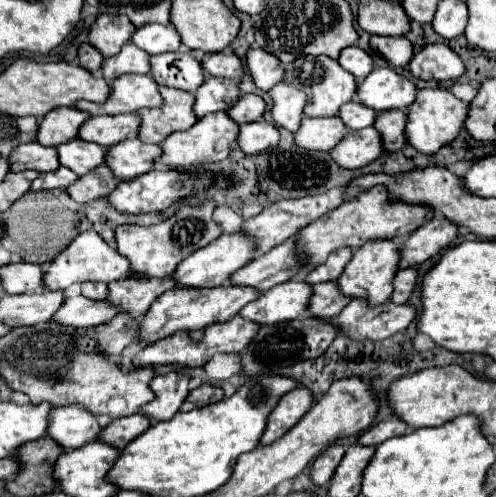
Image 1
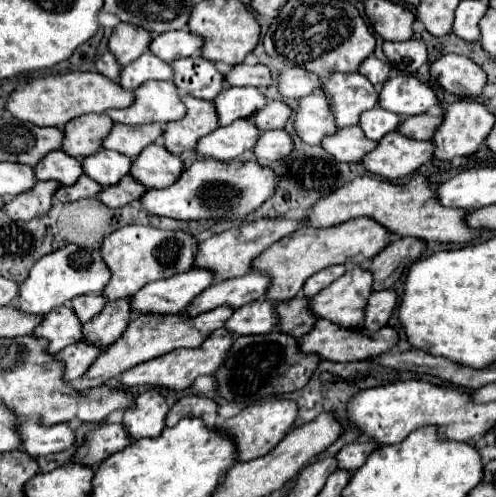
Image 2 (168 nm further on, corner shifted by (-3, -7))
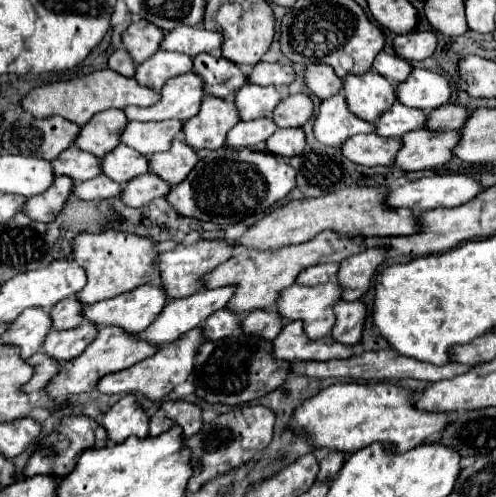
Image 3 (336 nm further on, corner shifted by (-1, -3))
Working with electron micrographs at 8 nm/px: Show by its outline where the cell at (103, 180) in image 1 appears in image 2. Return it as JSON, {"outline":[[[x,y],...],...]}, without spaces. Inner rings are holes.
{"outline":[[[125,175],[119,183],[115,183],[115,187],[103,187],[103,191],[97,195],[97,199],[107,203],[107,207],[125,207],[127,203],[137,201],[145,189],[147,189],[145,185],[141,185],[135,179],[129,179],[129,175]]]}

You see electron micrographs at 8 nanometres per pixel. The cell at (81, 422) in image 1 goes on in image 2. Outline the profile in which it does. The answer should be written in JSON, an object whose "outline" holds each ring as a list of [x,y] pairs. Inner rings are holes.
{"outline":[[[21,419],[19,431],[23,435],[23,451],[33,457],[59,453],[75,443],[75,429],[67,423],[47,427],[39,419]]]}

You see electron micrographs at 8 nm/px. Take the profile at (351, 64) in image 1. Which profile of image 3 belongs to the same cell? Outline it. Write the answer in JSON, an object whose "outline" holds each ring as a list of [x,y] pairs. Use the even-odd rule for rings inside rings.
{"outline":[[[381,51],[377,55],[377,59],[373,61],[373,71],[381,73],[383,77],[391,79],[393,83],[403,83],[407,77],[409,77],[409,71],[411,71],[411,63],[397,57],[397,55],[389,55],[385,51]]]}

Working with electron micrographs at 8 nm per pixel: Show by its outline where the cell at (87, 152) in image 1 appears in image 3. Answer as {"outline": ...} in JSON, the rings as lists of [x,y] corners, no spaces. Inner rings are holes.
{"outline":[[[119,145],[107,157],[101,159],[101,167],[107,177],[125,185],[131,179],[149,171],[149,159],[127,145]]]}

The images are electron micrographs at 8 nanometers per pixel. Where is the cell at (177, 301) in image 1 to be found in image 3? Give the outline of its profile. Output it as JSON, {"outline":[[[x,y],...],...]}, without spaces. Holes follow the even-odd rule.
{"outline":[[[101,327],[99,333],[97,333],[97,337],[93,339],[93,343],[89,343],[89,347],[81,355],[77,355],[75,359],[69,359],[69,361],[61,363],[61,371],[57,373],[57,377],[53,377],[49,381],[49,387],[45,387],[45,391],[53,399],[57,399],[57,397],[63,399],[63,397],[69,397],[69,395],[89,393],[89,391],[95,389],[97,381],[103,375],[127,369],[127,367],[139,363],[141,359],[151,357],[155,351],[157,351],[155,345],[139,341],[135,335],[127,335],[119,327]]]}

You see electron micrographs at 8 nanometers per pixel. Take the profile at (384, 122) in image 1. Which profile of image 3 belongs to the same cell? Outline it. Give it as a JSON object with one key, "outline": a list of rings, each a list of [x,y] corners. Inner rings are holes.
{"outline":[[[447,103],[447,105],[441,105],[439,109],[429,113],[427,129],[433,129],[433,131],[461,129],[465,125],[467,117],[469,117],[469,111],[465,107],[455,105],[455,103]]]}

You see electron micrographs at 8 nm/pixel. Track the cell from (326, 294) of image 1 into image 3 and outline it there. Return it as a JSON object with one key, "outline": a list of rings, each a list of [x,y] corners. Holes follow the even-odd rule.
{"outline":[[[251,311],[241,319],[241,331],[245,335],[257,335],[261,339],[275,339],[281,331],[281,317],[277,311]]]}

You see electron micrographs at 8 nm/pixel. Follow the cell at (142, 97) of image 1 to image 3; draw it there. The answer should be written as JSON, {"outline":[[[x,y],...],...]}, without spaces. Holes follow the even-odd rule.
{"outline":[[[185,73],[169,79],[161,91],[161,101],[151,107],[127,107],[125,115],[135,121],[187,121],[197,115],[205,97],[203,79],[197,73]]]}

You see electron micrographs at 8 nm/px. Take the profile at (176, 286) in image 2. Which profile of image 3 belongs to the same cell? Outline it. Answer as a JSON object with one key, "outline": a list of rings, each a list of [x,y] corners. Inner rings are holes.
{"outline":[[[141,285],[129,293],[123,293],[101,303],[83,307],[81,317],[97,327],[115,325],[135,335],[147,329],[165,305],[165,293],[157,285]]]}

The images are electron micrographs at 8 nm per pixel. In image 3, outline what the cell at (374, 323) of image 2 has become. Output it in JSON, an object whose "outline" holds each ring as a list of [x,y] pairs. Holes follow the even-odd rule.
{"outline":[[[337,301],[333,305],[335,313],[335,325],[331,329],[333,341],[341,345],[357,345],[361,339],[363,331],[363,321],[365,321],[365,305],[361,301]]]}

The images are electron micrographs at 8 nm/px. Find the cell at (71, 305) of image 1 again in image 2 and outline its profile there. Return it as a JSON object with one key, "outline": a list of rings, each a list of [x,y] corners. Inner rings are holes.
{"outline":[[[55,307],[45,315],[45,321],[33,331],[35,337],[45,337],[49,341],[49,351],[57,353],[63,347],[79,341],[79,335],[83,335],[83,327],[79,317],[75,317],[75,311],[71,307]]]}

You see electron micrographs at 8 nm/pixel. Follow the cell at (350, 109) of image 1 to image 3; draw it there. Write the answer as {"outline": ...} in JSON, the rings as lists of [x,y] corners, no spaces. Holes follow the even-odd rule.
{"outline":[[[395,103],[389,111],[385,111],[377,125],[377,133],[385,135],[385,137],[403,137],[409,131],[417,131],[423,129],[427,123],[427,113],[425,111],[417,111],[411,107],[405,107],[403,103]]]}

